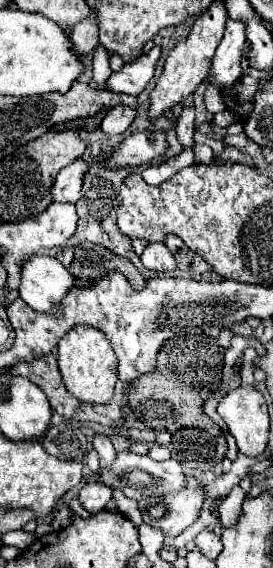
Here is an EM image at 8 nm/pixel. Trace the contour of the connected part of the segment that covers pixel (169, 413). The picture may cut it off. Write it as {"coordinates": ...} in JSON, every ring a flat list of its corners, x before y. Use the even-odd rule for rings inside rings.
{"coordinates":[[187,334,173,340,165,340,157,354,157,366,153,372,139,376,127,386,127,402,133,414,149,428,157,432,177,432,179,428,195,426,213,436,221,434,221,428,203,414,203,402,217,390,223,378,223,346,215,338]]}

